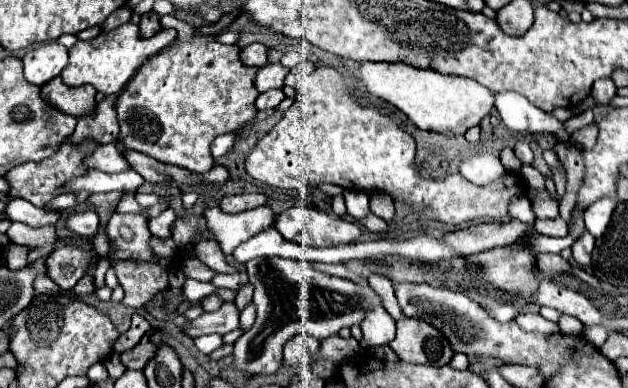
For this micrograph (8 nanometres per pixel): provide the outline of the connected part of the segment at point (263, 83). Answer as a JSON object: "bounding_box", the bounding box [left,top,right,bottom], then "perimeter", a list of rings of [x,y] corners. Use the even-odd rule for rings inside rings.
{"bounding_box":[256,64,288,92],"perimeter":[[[266,64],[258,70],[256,74],[256,90],[266,92],[272,88],[282,88],[284,86],[284,76],[288,74],[288,68],[282,64]]]}

